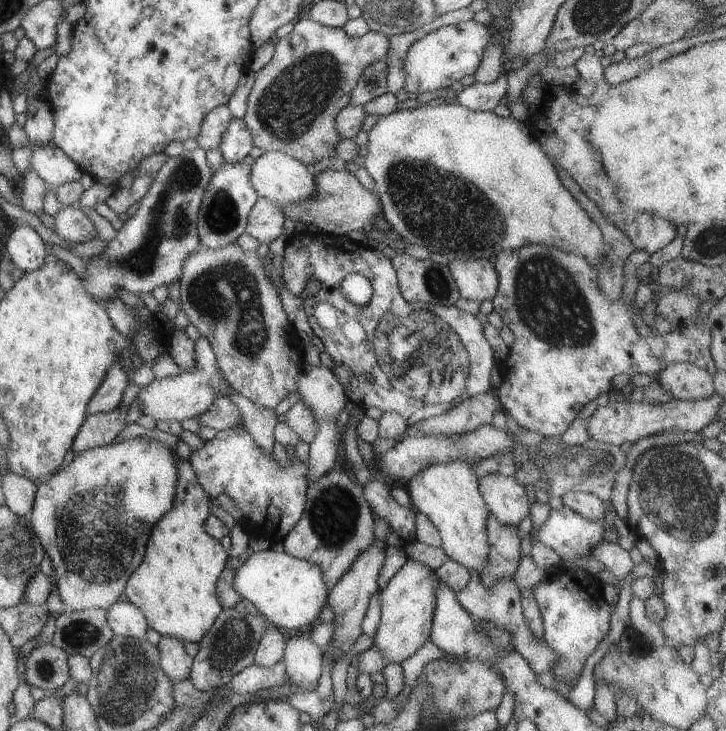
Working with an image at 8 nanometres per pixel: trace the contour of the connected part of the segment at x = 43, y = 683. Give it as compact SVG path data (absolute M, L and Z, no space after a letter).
M51 643L34 648L26 662L27 684L47 693L60 689L71 678L68 658L64 650Z

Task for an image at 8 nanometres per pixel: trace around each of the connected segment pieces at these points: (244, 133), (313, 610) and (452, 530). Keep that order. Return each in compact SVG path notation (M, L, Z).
M233 118L233 122L229 130L226 130L218 150L226 163L237 164L242 163L242 160L250 155L254 146L245 121Z
M285 551L253 552L235 573L234 589L248 599L267 620L286 634L309 629L324 607L328 606L329 590L322 570L310 560L298 559Z
M459 457L444 463L431 463L426 469L418 472L408 481L408 491L411 504L417 513L424 514L438 528L442 538L442 548L448 557L461 563L465 568L476 569L479 574L486 567L488 559L487 521L489 508L480 493L480 479L474 471L474 465L466 459Z

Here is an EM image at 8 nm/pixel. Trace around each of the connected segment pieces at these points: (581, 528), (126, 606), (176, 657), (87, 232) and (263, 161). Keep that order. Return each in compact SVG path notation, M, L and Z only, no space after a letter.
M570 508L552 510L540 528L532 529L532 542L541 542L556 552L560 558L580 557L591 554L591 549L604 541L605 528L612 527L609 518L590 521Z
M117 601L106 610L107 620L114 635L126 639L144 639L148 624L144 614L130 602Z
M170 636L162 637L158 648L161 653L162 671L172 681L172 684L190 677L193 658L189 656L182 641Z
M62 206L53 217L53 230L60 237L72 243L86 243L98 237L97 230L89 218L79 208Z
M279 151L265 152L254 164L251 180L259 197L278 202L280 205L294 205L311 199L317 192L316 174L300 160Z

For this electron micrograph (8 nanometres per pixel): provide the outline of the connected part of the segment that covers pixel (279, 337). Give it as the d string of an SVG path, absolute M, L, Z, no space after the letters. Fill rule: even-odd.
M237 243L219 250L200 246L183 265L180 287L181 310L200 335L209 341L219 370L234 391L264 409L274 409L295 391L298 374L305 367L304 344L300 333L289 322L282 307L281 292L274 286L264 268L263 258L257 252L246 251Z

